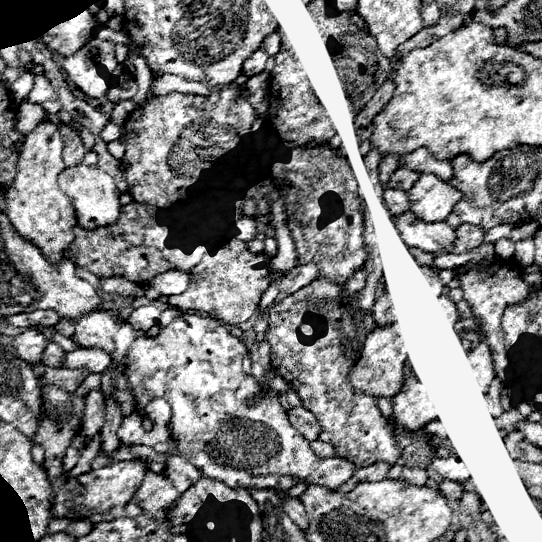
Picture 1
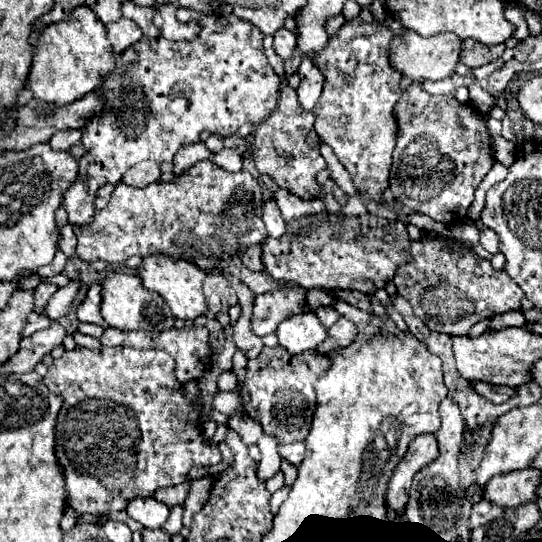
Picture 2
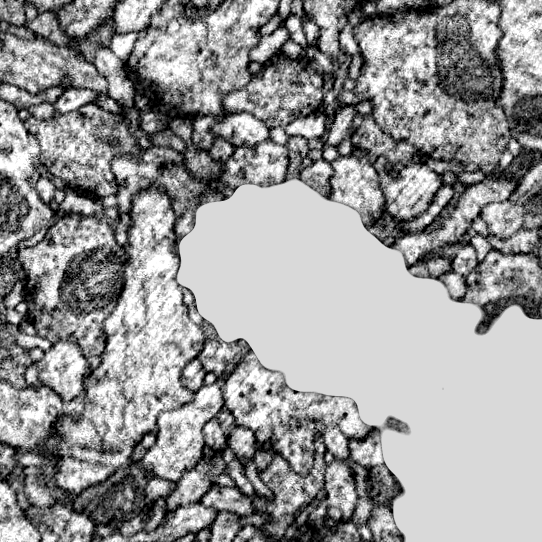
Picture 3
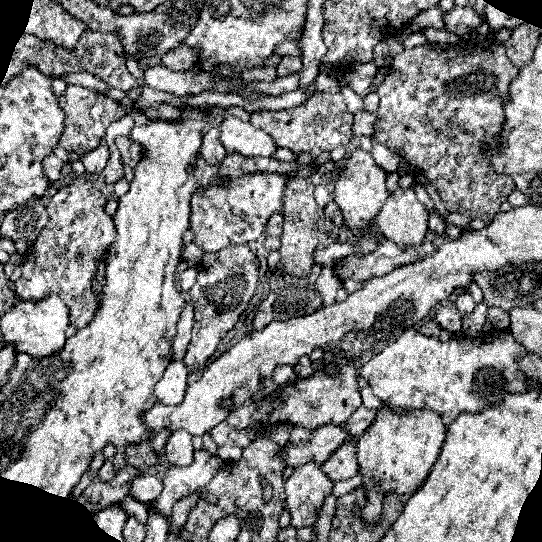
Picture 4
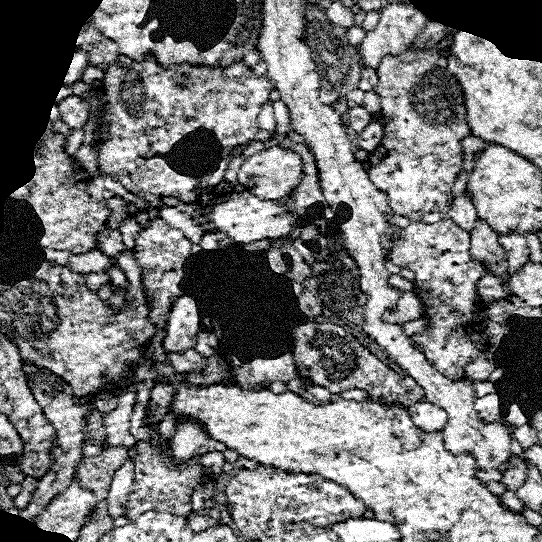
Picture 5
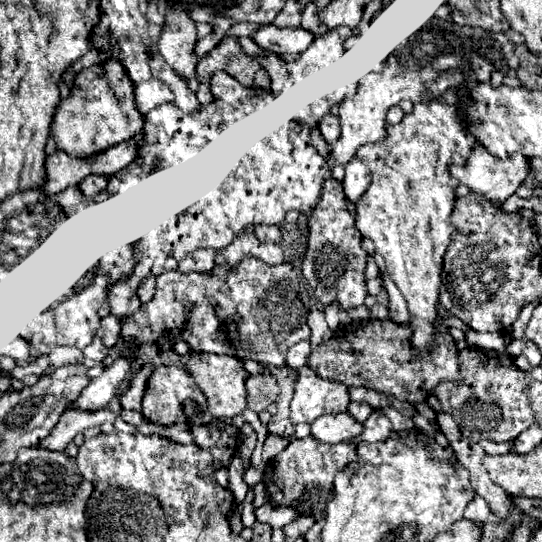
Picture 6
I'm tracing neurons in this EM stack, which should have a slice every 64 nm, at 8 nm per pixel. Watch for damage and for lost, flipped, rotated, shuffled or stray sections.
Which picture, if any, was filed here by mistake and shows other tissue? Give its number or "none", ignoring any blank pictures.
none

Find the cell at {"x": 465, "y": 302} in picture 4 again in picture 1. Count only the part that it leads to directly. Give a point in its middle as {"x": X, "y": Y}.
{"x": 378, "y": 471}

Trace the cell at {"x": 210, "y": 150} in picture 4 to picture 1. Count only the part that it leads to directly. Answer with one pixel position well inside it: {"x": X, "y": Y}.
{"x": 419, "y": 159}

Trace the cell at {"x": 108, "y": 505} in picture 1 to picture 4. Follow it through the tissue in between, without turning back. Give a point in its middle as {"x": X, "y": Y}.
{"x": 307, "y": 486}

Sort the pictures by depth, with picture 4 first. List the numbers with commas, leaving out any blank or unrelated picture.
4, 5, 3, 6, 2, 1

